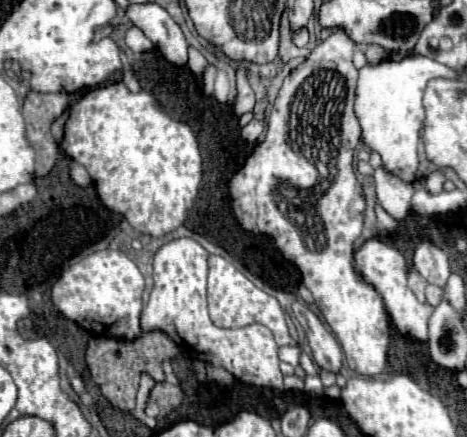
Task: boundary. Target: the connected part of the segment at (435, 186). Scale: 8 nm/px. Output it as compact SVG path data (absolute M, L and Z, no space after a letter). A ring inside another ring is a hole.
M436 171L436 173L432 173L432 175L426 177L426 191L432 193L432 195L436 195L436 193L442 191L442 183L444 183L444 175L440 171Z

